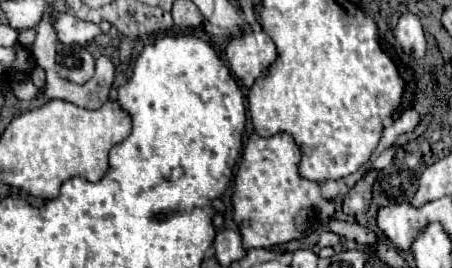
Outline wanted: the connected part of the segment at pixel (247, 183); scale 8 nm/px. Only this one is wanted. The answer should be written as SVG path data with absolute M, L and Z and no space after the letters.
M255 132L249 134L231 196L233 222L239 226L247 250L305 238L335 216L335 202L323 198L319 182L299 176L299 162L301 150L287 132L273 134L271 138L263 138Z

